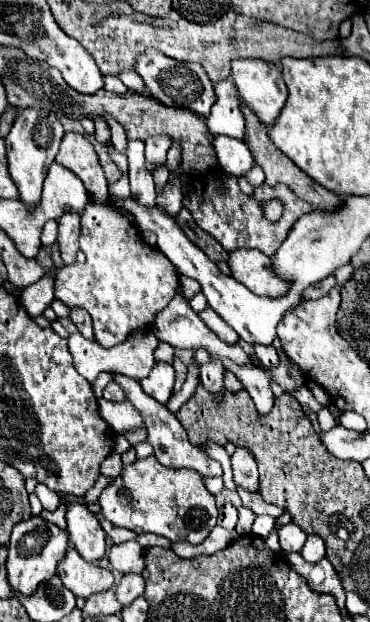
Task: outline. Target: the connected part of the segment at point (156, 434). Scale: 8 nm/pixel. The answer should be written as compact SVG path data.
M113 373L113 381L123 389L127 401L141 413L143 417L143 427L147 431L147 441L153 445L155 449L155 457L159 459L161 465L165 467L173 467L173 469L181 469L181 467L187 467L187 469L195 469L199 475L203 477L221 477L221 465L219 461L211 459L205 451L201 449L195 449L189 439L187 439L187 433L183 429L183 425L177 421L177 417L173 413L167 411L165 405L159 405L153 397L147 397L139 385L139 381L131 379L131 377L125 377L121 373Z

